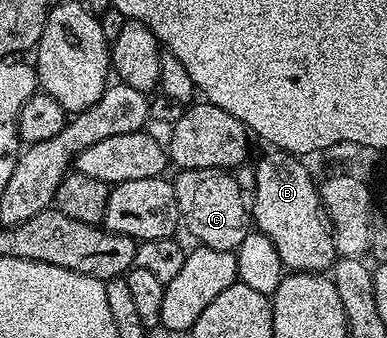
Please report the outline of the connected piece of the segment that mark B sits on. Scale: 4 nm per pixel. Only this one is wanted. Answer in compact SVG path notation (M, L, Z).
M271 148L254 169L252 221L272 241L287 270L295 273L322 273L336 260L334 234L322 207L315 174L293 153Z

